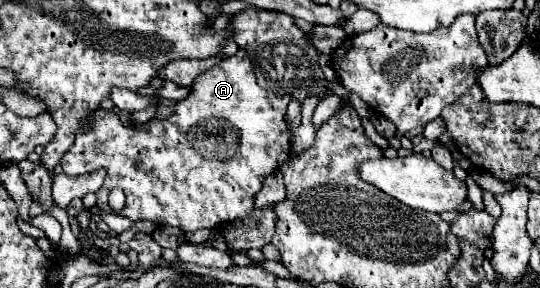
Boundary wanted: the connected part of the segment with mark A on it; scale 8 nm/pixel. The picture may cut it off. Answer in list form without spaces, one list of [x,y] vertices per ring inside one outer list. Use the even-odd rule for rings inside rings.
[[[239,48],[235,56],[227,56],[217,66],[203,72],[193,82],[191,94],[183,102],[175,104],[175,112],[169,118],[153,118],[145,124],[125,126],[111,110],[99,108],[89,114],[87,126],[79,128],[75,144],[65,152],[61,168],[67,172],[67,176],[93,172],[95,166],[107,170],[105,182],[97,192],[97,206],[103,208],[103,212],[113,212],[107,204],[107,196],[113,188],[121,188],[127,200],[125,208],[121,208],[117,214],[133,222],[155,222],[157,218],[161,224],[177,226],[183,232],[215,228],[221,222],[233,222],[235,218],[251,216],[255,208],[255,196],[261,190],[265,176],[277,172],[289,158],[291,132],[285,122],[289,100],[291,96],[271,94],[257,84],[251,60],[247,52]]]

